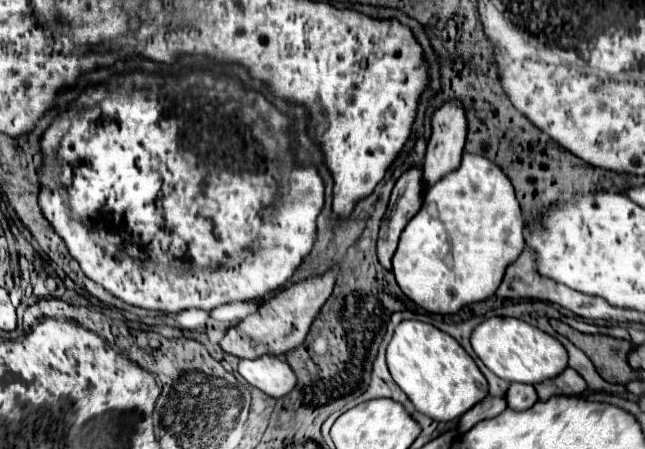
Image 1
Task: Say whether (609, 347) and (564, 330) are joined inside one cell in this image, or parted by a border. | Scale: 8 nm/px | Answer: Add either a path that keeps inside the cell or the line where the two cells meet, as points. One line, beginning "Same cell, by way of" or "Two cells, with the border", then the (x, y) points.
Same cell, by way of (587, 344)

